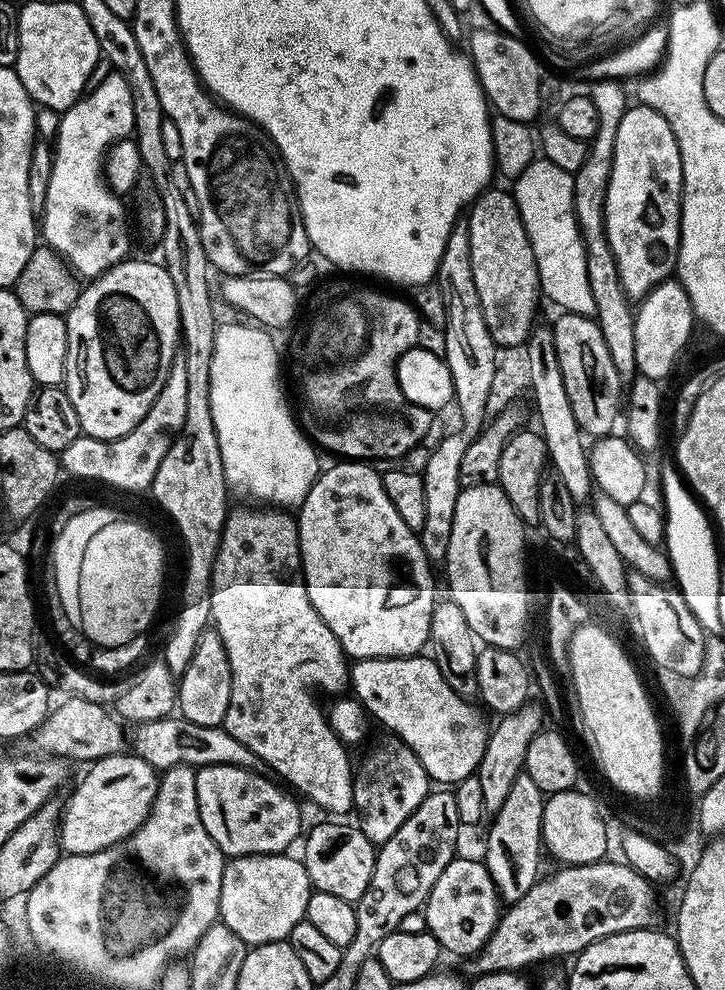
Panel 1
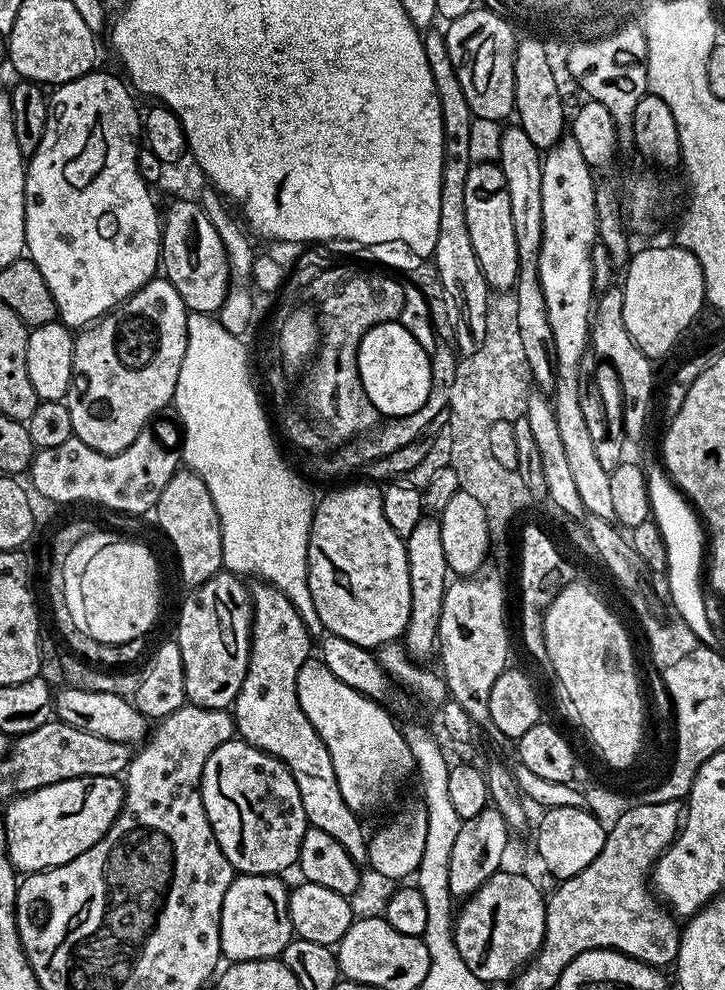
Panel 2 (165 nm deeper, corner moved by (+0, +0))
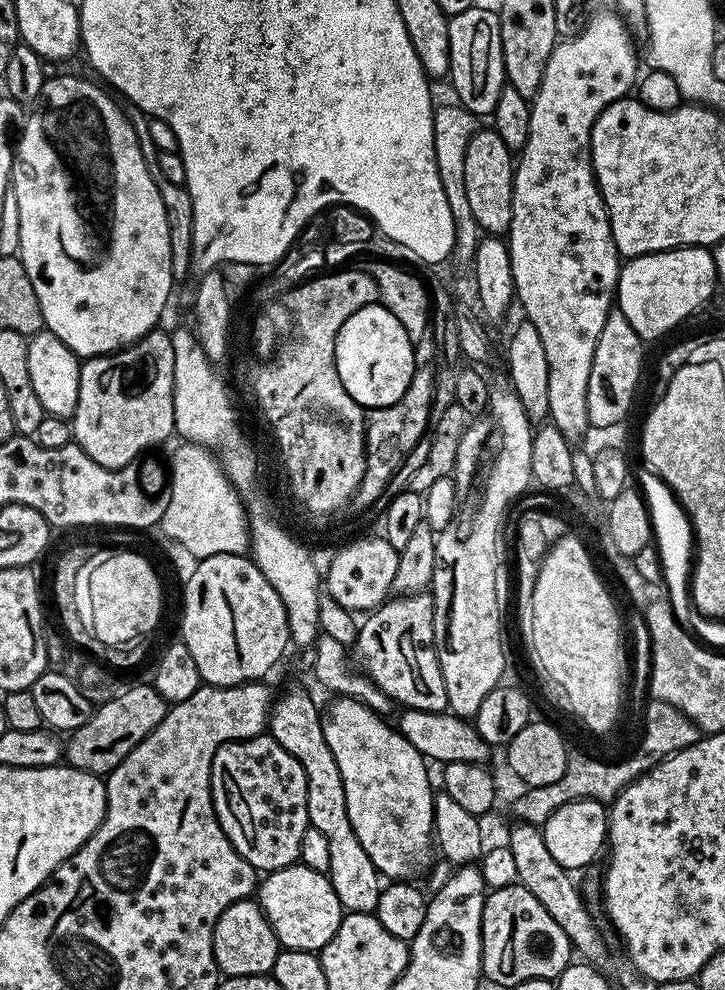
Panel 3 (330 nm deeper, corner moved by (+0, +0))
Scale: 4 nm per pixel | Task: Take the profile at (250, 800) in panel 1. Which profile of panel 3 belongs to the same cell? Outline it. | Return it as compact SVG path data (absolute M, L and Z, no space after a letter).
M261 734L251 740L234 740L224 744L214 754L212 763L212 801L218 822L230 838L234 850L250 866L267 874L288 868L300 859L303 835L310 827L308 823L308 783L306 770L271 734Z

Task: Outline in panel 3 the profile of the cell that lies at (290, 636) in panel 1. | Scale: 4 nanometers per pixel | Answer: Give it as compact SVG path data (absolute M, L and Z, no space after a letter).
M292 688L281 700L279 697L273 703L266 728L282 746L282 750L294 754L302 770L306 770L308 823L324 835L329 844L329 868L326 875L334 886L334 894L338 894L341 909L345 913L375 913L382 889L382 877L374 862L370 862L370 854L362 850L362 842L358 842L358 834L354 834L350 826L344 779L338 770L338 762L334 762L334 754L330 754L330 746L326 746L321 709L320 712L316 709L315 702L302 689Z

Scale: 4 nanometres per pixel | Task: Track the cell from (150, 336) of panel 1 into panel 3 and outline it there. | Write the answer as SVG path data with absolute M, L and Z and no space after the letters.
M153 330L134 344L122 348L110 356L93 356L80 365L80 385L78 386L78 406L70 418L75 443L98 466L121 468L133 463L139 452L160 444L168 435L173 435L176 427L174 418L174 346L167 331Z

